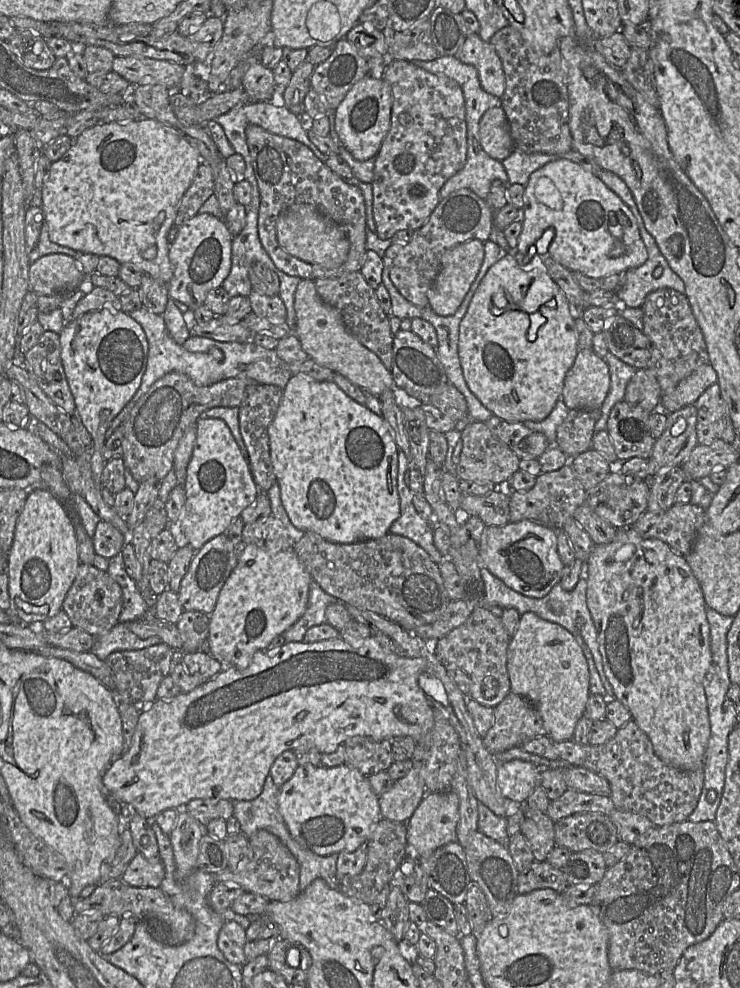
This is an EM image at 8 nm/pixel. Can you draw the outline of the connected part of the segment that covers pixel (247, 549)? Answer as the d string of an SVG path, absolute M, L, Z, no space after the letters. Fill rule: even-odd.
M254 544L239 548L238 563L220 590L210 615L207 651L221 664L221 671L246 669L253 655L288 630L304 614L312 581L294 550L269 553Z

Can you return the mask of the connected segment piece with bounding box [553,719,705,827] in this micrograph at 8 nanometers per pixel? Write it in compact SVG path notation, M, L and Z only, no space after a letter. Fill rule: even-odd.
M633 719L603 745L580 745L573 740L553 742L553 745L560 759L608 780L610 797L616 809L643 815L656 827L688 820L698 805L705 777L704 767L687 771L666 765L655 754L651 740Z

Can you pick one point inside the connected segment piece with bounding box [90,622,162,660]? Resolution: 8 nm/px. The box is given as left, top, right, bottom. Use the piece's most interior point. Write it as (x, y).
(119, 638)

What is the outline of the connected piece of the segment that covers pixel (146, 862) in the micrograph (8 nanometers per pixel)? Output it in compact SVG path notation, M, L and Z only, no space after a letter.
M137 852L121 877L121 881L133 887L160 888L165 877L165 867L160 856L146 859Z

